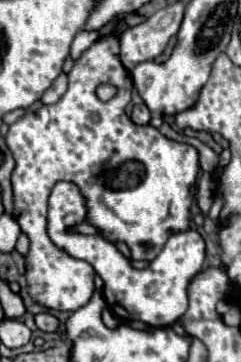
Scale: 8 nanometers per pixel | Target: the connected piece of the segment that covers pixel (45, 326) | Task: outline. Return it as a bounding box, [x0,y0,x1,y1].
[35,313,59,331]

